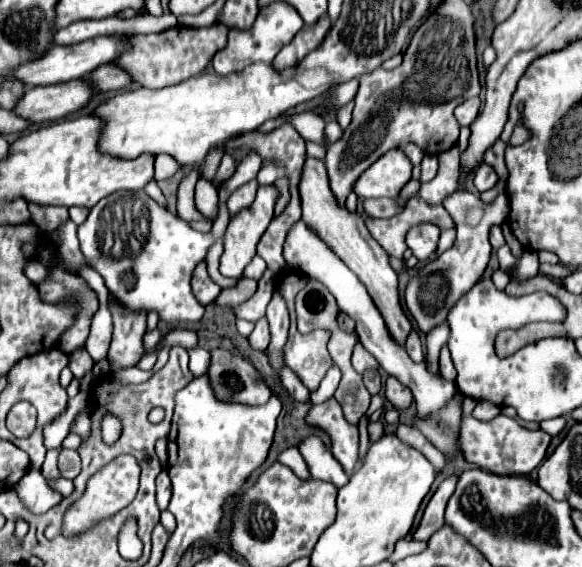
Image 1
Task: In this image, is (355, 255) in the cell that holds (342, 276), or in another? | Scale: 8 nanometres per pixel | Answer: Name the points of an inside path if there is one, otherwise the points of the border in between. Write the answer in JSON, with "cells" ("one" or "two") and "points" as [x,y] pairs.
{"cells":"two","points":[[320,238],[331,248],[332,253],[335,253],[347,265],[347,268],[357,275],[357,278],[367,288],[367,292],[371,295],[373,302]]}

